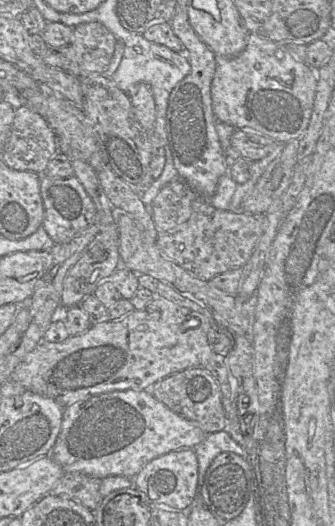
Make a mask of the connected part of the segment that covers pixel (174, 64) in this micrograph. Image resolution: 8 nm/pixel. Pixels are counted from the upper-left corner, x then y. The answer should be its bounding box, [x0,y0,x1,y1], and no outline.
[111,32,191,131]

